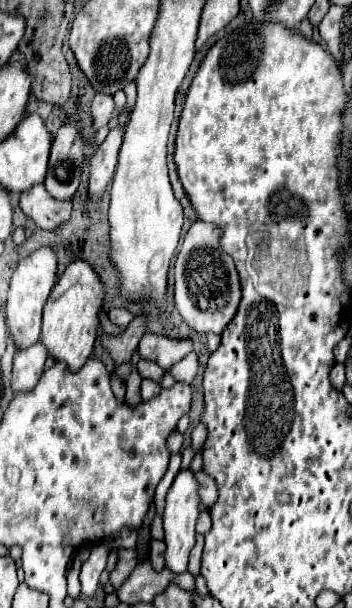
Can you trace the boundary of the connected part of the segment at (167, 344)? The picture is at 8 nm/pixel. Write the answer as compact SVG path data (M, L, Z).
M146 332L138 344L140 358L156 362L160 368L170 370L176 362L180 362L184 356L188 356L194 350L194 344L190 338L168 338L160 334Z

